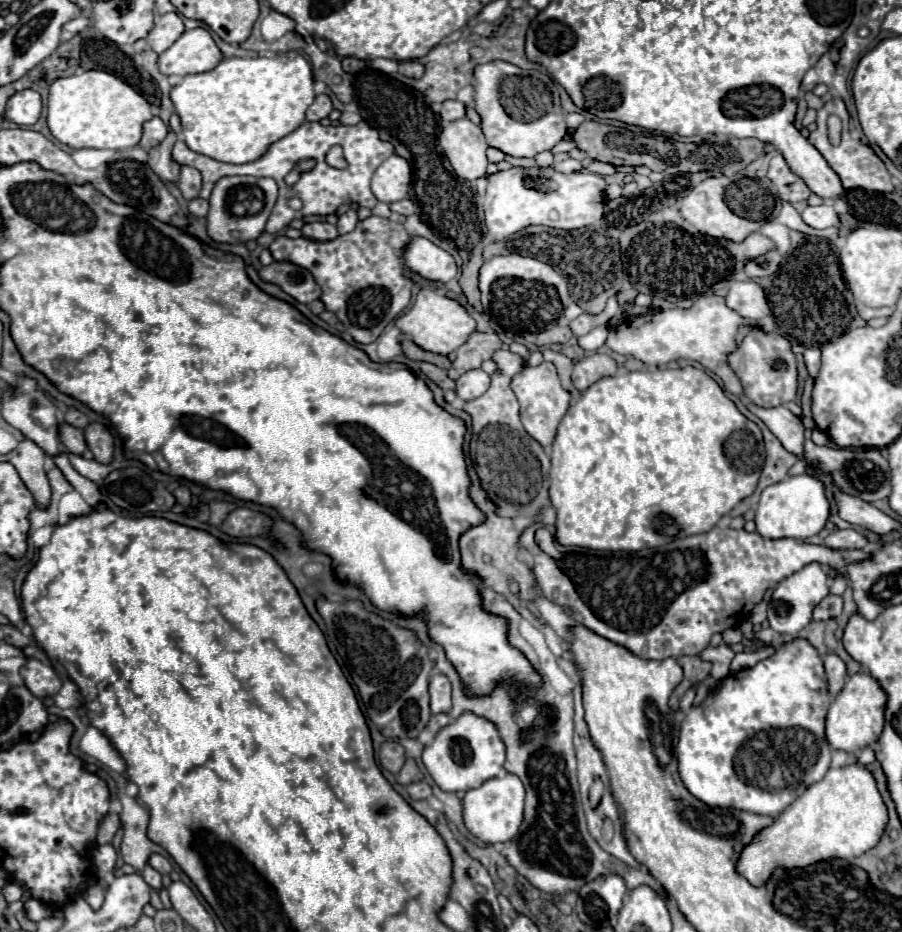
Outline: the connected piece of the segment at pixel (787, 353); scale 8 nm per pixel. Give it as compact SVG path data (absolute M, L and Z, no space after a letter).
M752 330L738 346L738 350L730 354L728 360L744 386L746 398L756 406L772 408L772 406L782 406L790 400L796 400L796 388L798 388L796 358L790 350L790 342L784 336L776 332L762 334L760 330Z

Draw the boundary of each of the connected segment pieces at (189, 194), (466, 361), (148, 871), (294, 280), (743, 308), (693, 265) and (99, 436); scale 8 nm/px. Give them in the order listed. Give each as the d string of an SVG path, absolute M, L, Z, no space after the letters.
M184 166L180 172L178 188L186 200L198 198L198 188L202 188L202 174L190 166Z
M474 332L466 344L462 344L456 350L456 360L452 362L448 376L452 380L458 380L458 376L466 374L472 368L480 368L484 360L490 360L494 356L496 350L502 348L502 340L498 338L498 334L482 334L482 332Z
M146 866L146 868L142 870L142 878L144 878L146 884L148 884L150 888L154 888L154 890L158 890L158 888L162 886L162 876L160 876L160 872L156 872L156 870L150 868L150 866Z
M272 262L270 266L260 270L260 278L264 282L280 286L286 294L302 304L310 304L320 298L320 286L312 278L312 274L290 262Z
M752 280L734 282L726 296L726 304L746 320L762 320L770 314L762 286Z
M650 222L628 226L620 236L620 246L630 284L642 294L648 292L668 302L710 296L716 282L726 280L730 274L742 270L748 260L774 248L772 240L760 234L750 234L744 242L734 244L730 240L716 240L670 226L654 226Z
M90 424L86 430L86 444L94 454L94 460L100 464L110 464L114 458L114 438L104 424Z

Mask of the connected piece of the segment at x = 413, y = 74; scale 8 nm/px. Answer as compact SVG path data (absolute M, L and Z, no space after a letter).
M416 60L402 62L400 68L398 68L398 72L402 76L406 76L406 78L422 78L424 76L424 66L420 62L416 62Z

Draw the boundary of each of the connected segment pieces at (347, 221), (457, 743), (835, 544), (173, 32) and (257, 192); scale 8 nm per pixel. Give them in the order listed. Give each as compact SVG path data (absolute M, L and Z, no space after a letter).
M354 208L346 210L346 212L344 212L344 214L338 218L338 224L336 224L338 234L348 234L348 232L352 232L352 230L356 228L356 224L358 224L356 210L354 210Z
M464 712L452 724L444 726L436 734L436 740L424 748L422 762L444 792L462 792L478 788L482 782L498 776L504 766L504 756L506 750L496 724L482 720L482 716L474 716L474 712Z
M848 528L848 530L834 530L826 540L824 544L828 548L834 548L834 550L866 550L868 548L868 540L854 528Z
M170 12L158 18L158 24L152 28L152 32L148 34L146 42L150 44L150 48L156 54L162 54L166 48L170 48L170 44L174 44L174 40L178 40L178 36L182 36L184 32L184 22L178 14Z
M224 176L216 182L210 196L208 236L214 242L226 244L246 244L256 240L272 214L272 208L278 198L278 188L272 178L254 178L254 176Z

